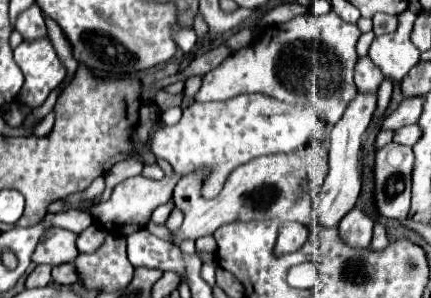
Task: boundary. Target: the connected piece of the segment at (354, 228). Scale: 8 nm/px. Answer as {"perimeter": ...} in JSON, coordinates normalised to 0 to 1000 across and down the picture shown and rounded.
{"perimeter":[[[819,695],[787,748],[787,789],[819,829],[856,829],[865,789],[865,735],[833,695]]]}

